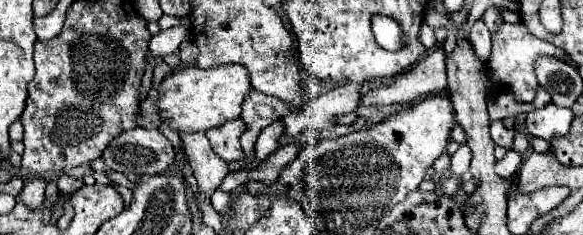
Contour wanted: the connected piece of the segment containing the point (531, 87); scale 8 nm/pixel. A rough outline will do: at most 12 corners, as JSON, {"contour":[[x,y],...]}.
{"contour":[[505,23],[493,35],[487,67],[515,99],[537,91],[533,61],[565,51]]}

